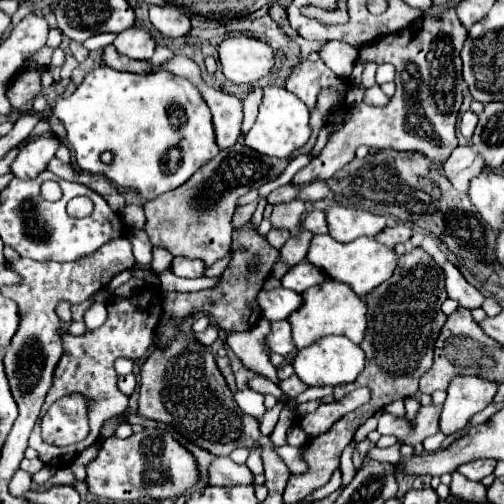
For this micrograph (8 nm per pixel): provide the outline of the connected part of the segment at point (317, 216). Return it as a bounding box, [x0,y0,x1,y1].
[303,210,327,234]

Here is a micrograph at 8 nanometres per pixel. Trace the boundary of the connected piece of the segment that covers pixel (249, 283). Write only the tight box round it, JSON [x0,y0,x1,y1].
[163,224,279,332]

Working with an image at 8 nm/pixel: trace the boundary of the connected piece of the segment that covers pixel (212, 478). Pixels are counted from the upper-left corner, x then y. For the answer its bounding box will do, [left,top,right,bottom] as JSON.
[207,458,253,484]

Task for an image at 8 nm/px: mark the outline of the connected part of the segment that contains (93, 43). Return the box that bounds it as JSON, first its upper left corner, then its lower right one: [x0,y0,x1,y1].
[83,34,117,50]

